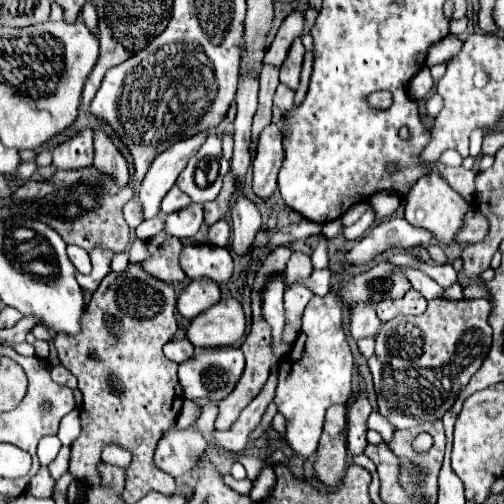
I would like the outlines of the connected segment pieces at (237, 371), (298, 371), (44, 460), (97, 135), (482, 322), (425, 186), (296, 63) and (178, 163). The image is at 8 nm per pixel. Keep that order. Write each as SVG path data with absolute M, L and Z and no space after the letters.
M240 348L202 350L202 354L196 354L190 360L180 364L178 380L180 380L180 386L184 390L184 398L188 398L188 400L198 400L198 398L222 400L234 390L242 370L244 370L244 354Z
M326 294L324 298L314 296L304 310L304 322L298 340L294 342L290 354L286 354L280 362L274 398L278 412L286 418L284 440L296 456L308 458L316 452L326 408L338 402L344 404L348 400L352 372L354 362L342 328L342 304L336 294Z
M44 436L38 444L38 458L40 458L40 466L48 466L60 452L60 440L58 436Z
M102 130L94 132L94 150L96 150L94 168L98 172L104 172L106 176L112 176L116 184L126 186L128 184L128 164Z
M434 298L430 300L428 310L420 316L396 316L394 320L382 324L376 338L376 356L368 360L368 366L374 378L378 410L382 416L386 416L392 422L396 430L438 420L452 408L454 400L466 388L468 380L478 372L482 360L490 350L492 344L492 328L488 324L490 312L492 306L484 298L480 300Z
M430 172L412 186L410 194L404 200L404 208L406 208L406 220L410 224L430 230L434 238L440 242L452 242L454 234L462 226L464 214L468 212L468 202L454 188L450 188L450 184L446 184L438 172Z
M296 38L284 64L280 70L280 82L292 90L298 90L300 84L300 66L302 66L302 56L304 56L304 46L302 46L302 38Z
M200 132L188 140L176 142L166 152L156 156L156 160L150 164L138 196L144 212L144 220L156 218L160 214L160 202L168 194L168 190L174 186L178 174L184 170L186 162L198 152L200 144L206 140L208 132Z

